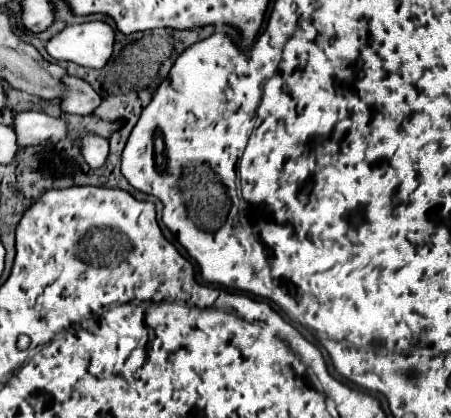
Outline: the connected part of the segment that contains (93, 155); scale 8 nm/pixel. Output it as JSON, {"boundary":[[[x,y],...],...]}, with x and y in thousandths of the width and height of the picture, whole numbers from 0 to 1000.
{"boundary":[[[195,325],[182,335],[182,373],[204,402],[226,402],[239,383],[239,335],[217,325]]]}

